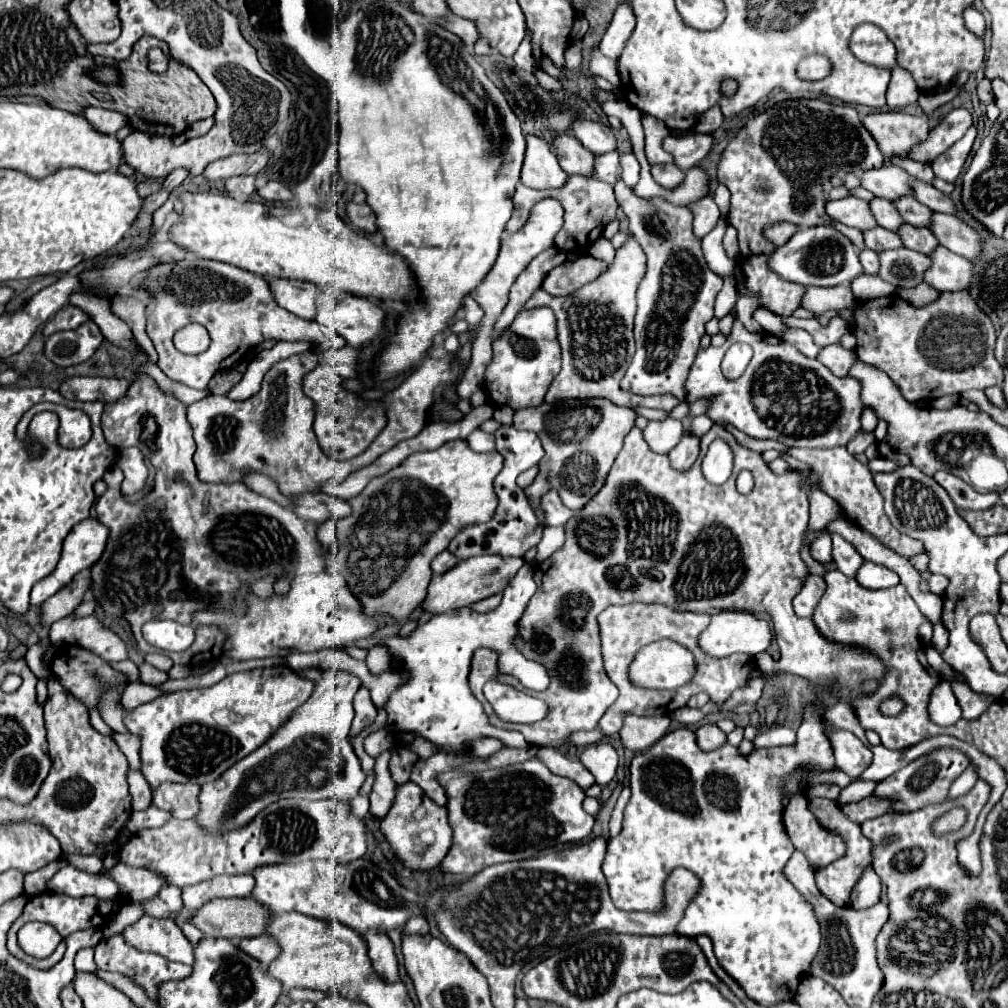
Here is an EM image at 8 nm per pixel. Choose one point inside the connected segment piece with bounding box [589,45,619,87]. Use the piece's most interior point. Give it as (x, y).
(598, 64)

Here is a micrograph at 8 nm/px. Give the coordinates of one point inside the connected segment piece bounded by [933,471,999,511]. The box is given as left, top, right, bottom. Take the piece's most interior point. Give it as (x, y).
(964, 496)

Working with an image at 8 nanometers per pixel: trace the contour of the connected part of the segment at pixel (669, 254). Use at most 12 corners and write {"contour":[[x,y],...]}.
{"contour":[[615,197],[647,255],[621,389],[685,397],[723,285],[687,207]]}

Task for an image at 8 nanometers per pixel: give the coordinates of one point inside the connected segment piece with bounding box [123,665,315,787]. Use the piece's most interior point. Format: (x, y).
(194, 735)

